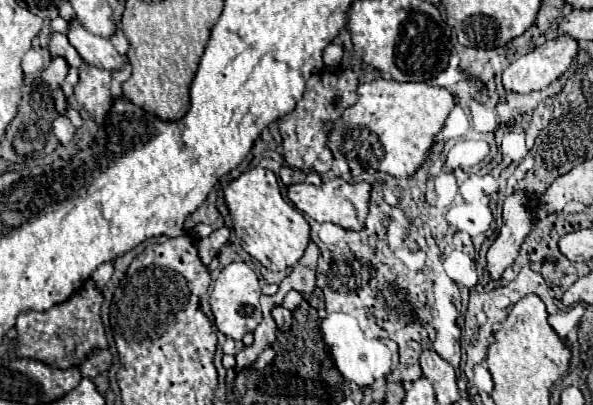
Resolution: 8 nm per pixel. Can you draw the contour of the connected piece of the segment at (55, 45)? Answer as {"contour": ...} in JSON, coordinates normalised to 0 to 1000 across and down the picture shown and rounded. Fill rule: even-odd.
{"contour":[[[89,84],[86,89],[86,104],[83,104],[83,128],[86,138],[106,138],[113,148],[116,163],[126,163],[133,168],[140,158],[137,138],[130,133],[130,123],[120,114],[120,104],[113,99],[110,84]]]}

